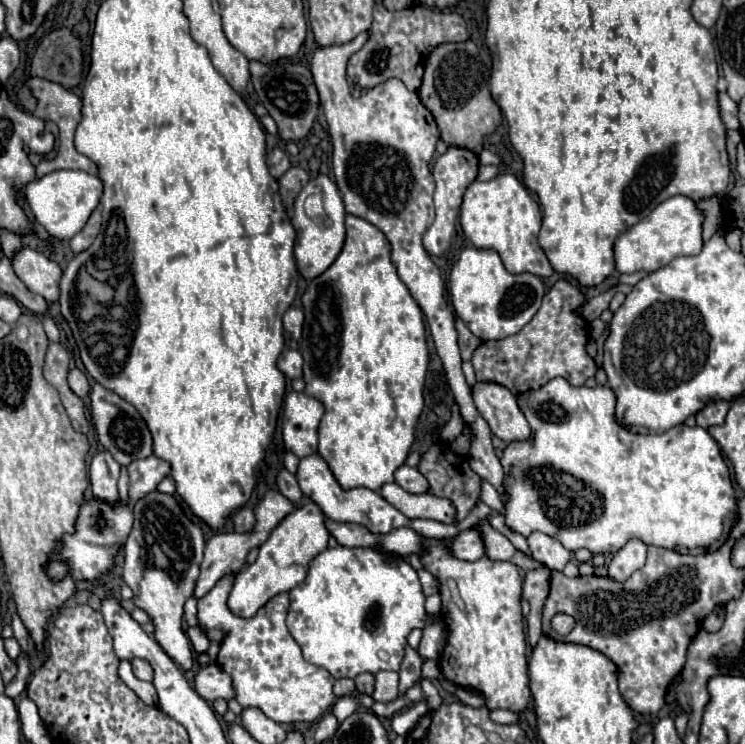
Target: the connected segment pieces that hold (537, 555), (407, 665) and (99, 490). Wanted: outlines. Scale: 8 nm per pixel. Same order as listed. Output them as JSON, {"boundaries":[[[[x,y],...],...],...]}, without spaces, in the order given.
{"boundaries":[[[[533,532],[529,538],[529,548],[531,548],[531,554],[533,558],[551,568],[551,570],[563,570],[565,564],[571,560],[571,552],[567,548],[561,546],[561,542],[557,542],[555,538],[547,536],[547,534],[541,534],[541,532]]],[[[407,646],[405,658],[403,658],[403,664],[399,670],[399,696],[405,696],[405,692],[421,678],[423,662],[425,660],[411,646]]],[[[101,450],[93,456],[89,466],[89,478],[91,478],[91,488],[95,498],[101,498],[105,502],[117,502],[119,468],[121,466],[115,462],[115,458],[107,450]]]]}

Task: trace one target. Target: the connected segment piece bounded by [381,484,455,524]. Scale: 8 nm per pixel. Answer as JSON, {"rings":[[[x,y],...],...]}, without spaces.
{"rings":[[[385,484],[381,496],[401,510],[407,518],[429,518],[443,524],[455,524],[455,506],[447,498],[437,498],[433,494],[409,494],[397,484]]]}

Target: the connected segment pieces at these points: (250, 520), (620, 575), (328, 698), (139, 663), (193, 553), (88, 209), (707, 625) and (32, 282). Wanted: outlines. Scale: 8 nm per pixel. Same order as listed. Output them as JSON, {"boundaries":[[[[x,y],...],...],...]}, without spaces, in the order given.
{"boundaries":[[[[241,508],[233,514],[233,526],[235,532],[251,532],[251,528],[255,526],[255,514],[251,508]]],[[[629,540],[611,560],[609,564],[609,576],[615,580],[625,580],[629,578],[635,570],[643,568],[647,560],[647,544],[641,540]]],[[[233,576],[217,582],[217,586],[197,602],[197,618],[205,628],[221,628],[225,638],[219,650],[219,666],[233,678],[235,700],[243,708],[259,708],[267,718],[279,724],[317,722],[335,702],[331,692],[335,678],[319,666],[303,660],[299,644],[287,630],[285,618],[289,610],[289,594],[273,596],[253,618],[239,618],[227,608]]],[[[133,660],[131,664],[133,664],[133,672],[135,672],[135,676],[139,680],[153,680],[153,668],[151,668],[149,662],[145,662],[145,660]]],[[[149,492],[135,504],[135,524],[125,544],[123,580],[133,590],[133,604],[145,610],[155,626],[155,640],[163,652],[181,668],[191,670],[193,650],[183,630],[183,606],[191,598],[203,558],[203,532],[183,512],[175,496]]],[[[55,170],[39,180],[29,182],[23,192],[35,220],[49,232],[49,236],[69,240],[87,224],[91,212],[97,208],[103,196],[103,182],[83,170]]],[[[719,606],[719,608],[713,610],[713,614],[709,614],[709,616],[703,620],[703,630],[705,630],[705,632],[717,632],[717,630],[721,628],[723,620],[725,620],[723,608]]],[[[25,246],[15,254],[13,268],[33,294],[43,296],[47,302],[59,300],[59,280],[63,272],[55,260]]]]}

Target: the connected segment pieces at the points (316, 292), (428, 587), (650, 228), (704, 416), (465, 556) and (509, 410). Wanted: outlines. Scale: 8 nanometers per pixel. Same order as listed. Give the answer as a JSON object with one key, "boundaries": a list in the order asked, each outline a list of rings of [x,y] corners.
{"boundaries":[[[[347,216],[345,220],[347,226],[347,238],[343,244],[341,254],[337,256],[337,260],[331,264],[331,268],[327,268],[321,276],[317,276],[315,280],[311,280],[307,284],[307,290],[303,294],[303,310],[305,310],[305,324],[303,324],[303,338],[301,338],[301,354],[305,358],[303,364],[303,378],[305,378],[305,394],[317,398],[323,402],[325,406],[325,414],[323,420],[319,424],[319,454],[323,456],[323,460],[329,464],[335,480],[341,484],[341,488],[369,488],[379,492],[379,488],[385,482],[393,482],[393,472],[405,464],[407,454],[413,446],[415,440],[415,426],[419,422],[419,416],[423,412],[423,384],[425,384],[425,372],[427,372],[427,364],[429,364],[429,352],[427,352],[427,342],[425,342],[425,324],[423,324],[423,312],[419,310],[417,302],[413,300],[413,296],[409,294],[407,286],[401,282],[401,278],[397,276],[395,266],[391,264],[389,258],[389,242],[385,240],[383,232],[377,230],[373,224],[365,222],[359,216]]],[[[419,570],[419,580],[421,580],[421,586],[423,586],[423,594],[437,594],[439,592],[439,582],[433,574],[429,574],[427,570]]],[[[673,196],[661,202],[645,220],[641,220],[637,226],[629,228],[615,240],[617,272],[653,272],[669,264],[677,256],[699,254],[703,248],[703,220],[705,212],[701,212],[697,204],[687,196]]],[[[725,400],[707,404],[703,410],[697,412],[697,426],[705,428],[705,430],[709,430],[711,426],[719,426],[719,424],[723,424],[727,412],[729,412],[729,402],[725,402]]],[[[475,528],[465,530],[465,532],[461,532],[453,538],[445,538],[445,544],[447,544],[449,552],[459,560],[473,562],[473,560],[479,560],[485,554],[485,546],[483,546],[481,536]]],[[[475,382],[473,400],[497,438],[513,442],[525,440],[531,434],[531,428],[517,406],[517,398],[509,388],[497,382]]]]}

